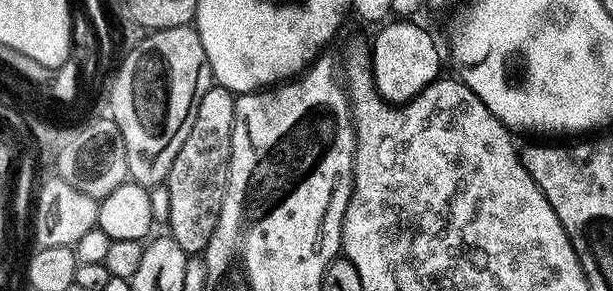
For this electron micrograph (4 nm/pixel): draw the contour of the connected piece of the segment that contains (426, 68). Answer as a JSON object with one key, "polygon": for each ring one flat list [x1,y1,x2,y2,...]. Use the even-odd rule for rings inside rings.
{"polygon":[[401,17,376,28,377,36,371,39,373,56,373,84,387,103,400,105,414,99,428,83,433,83,442,74,441,51,433,35,425,27]]}

